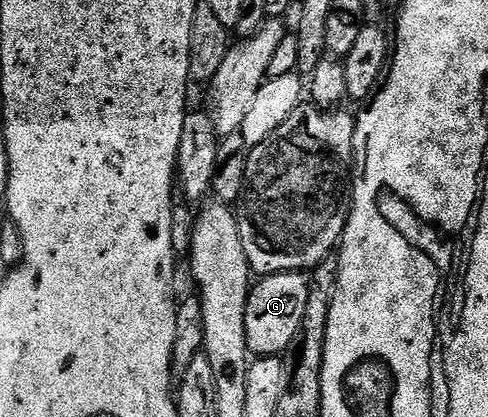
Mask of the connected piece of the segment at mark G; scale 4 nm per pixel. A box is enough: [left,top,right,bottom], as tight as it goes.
[245,272,309,357]

